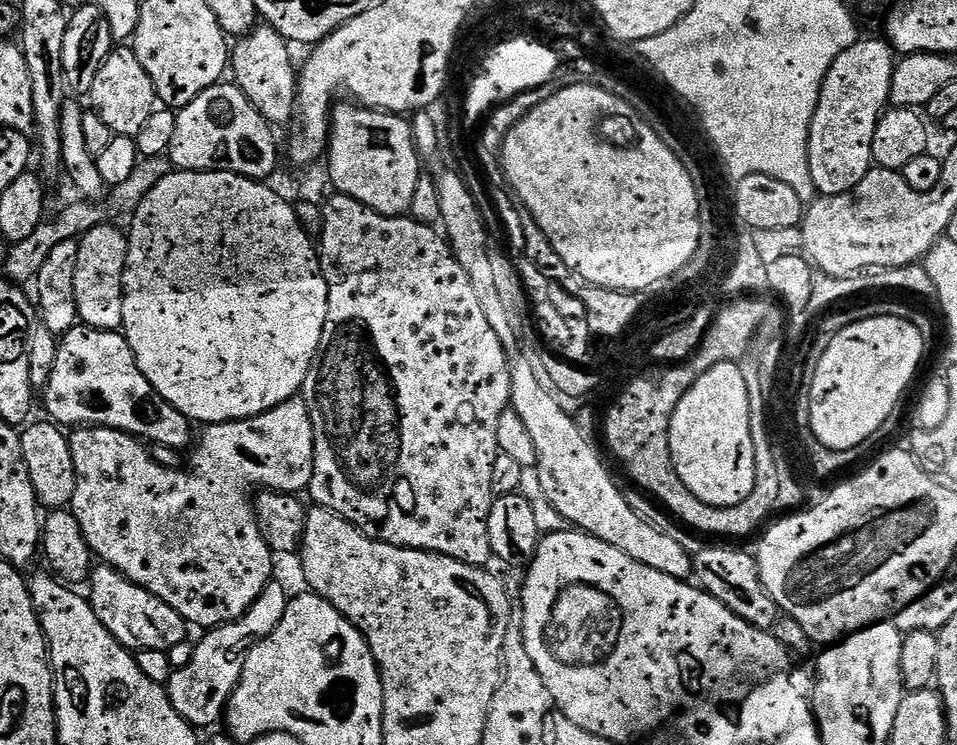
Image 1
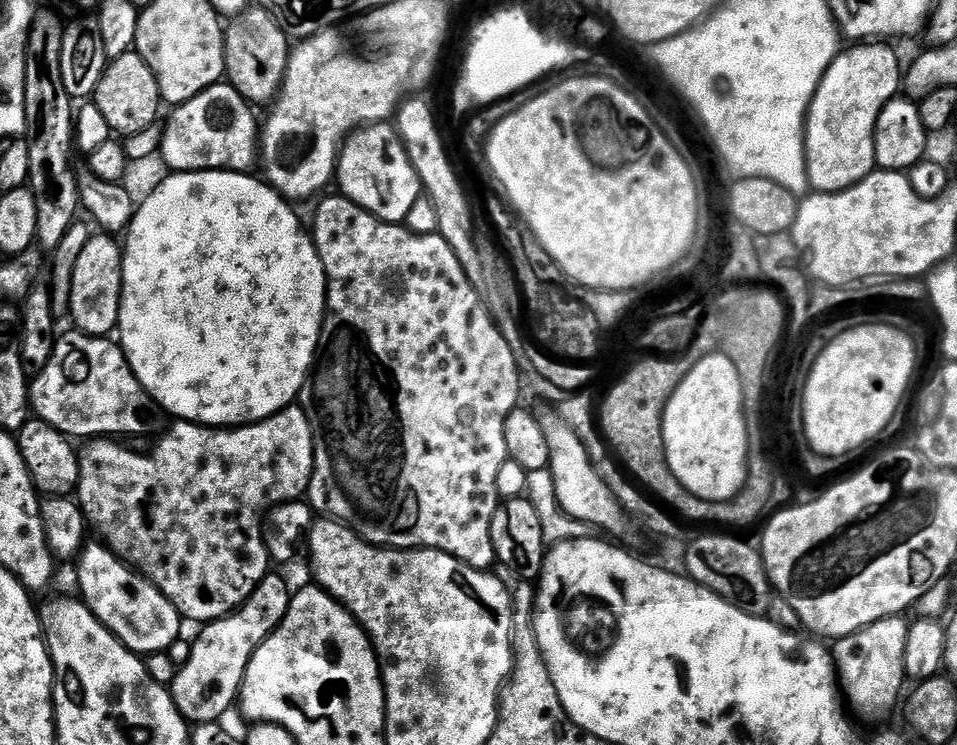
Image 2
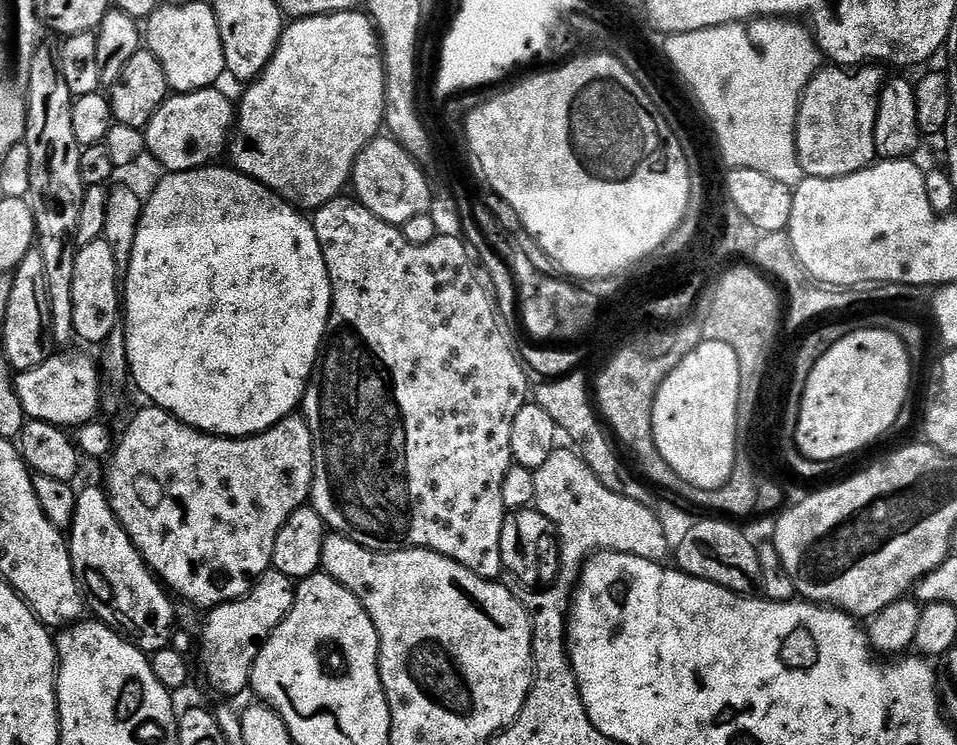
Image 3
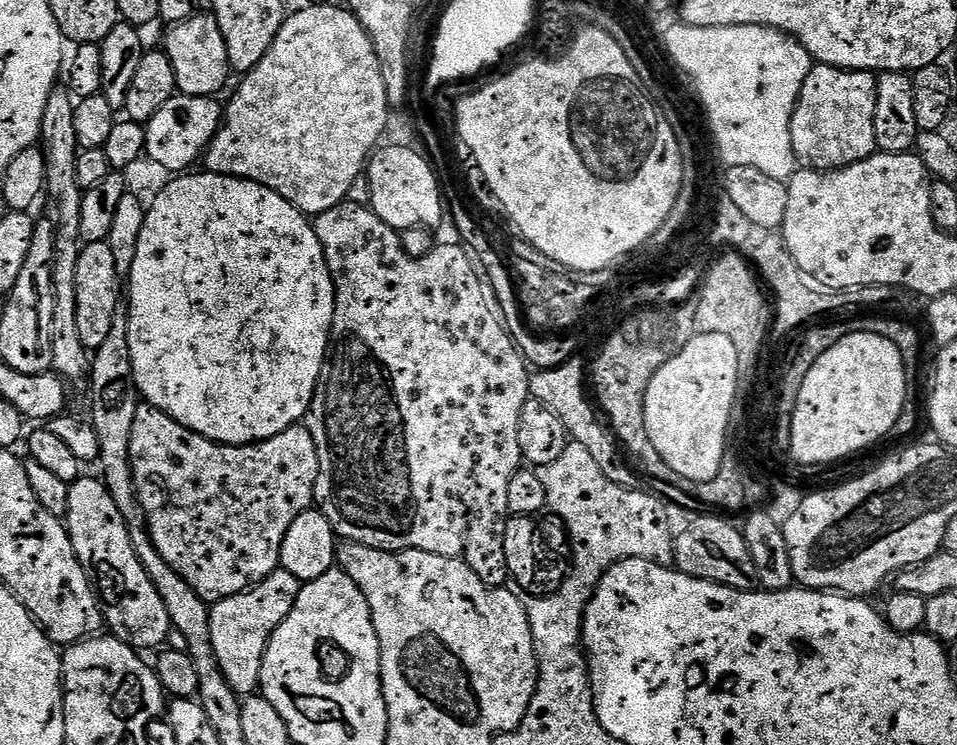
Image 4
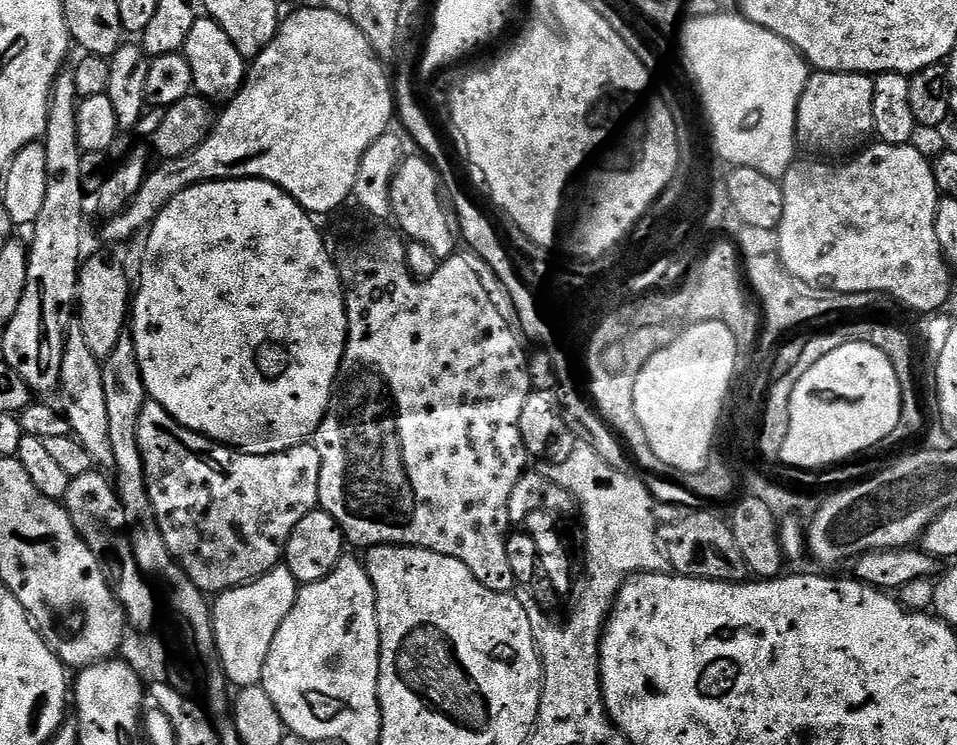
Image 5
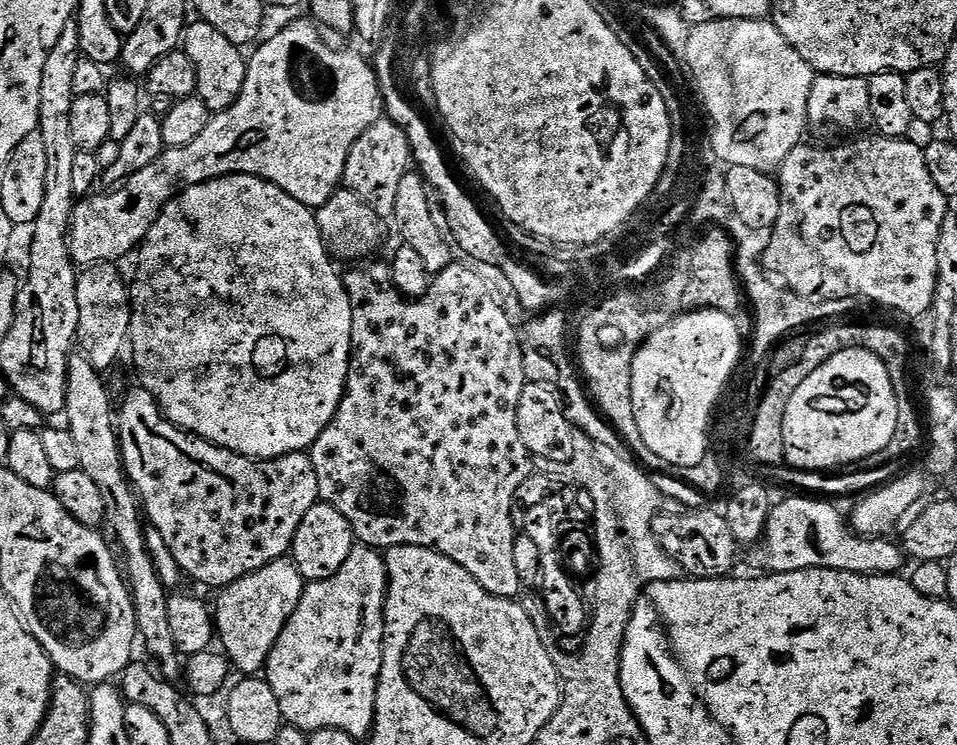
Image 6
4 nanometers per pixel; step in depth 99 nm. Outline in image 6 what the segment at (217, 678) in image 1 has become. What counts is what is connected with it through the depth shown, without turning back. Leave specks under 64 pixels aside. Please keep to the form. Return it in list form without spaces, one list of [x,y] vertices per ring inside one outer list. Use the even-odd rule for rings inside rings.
[[[285,558],[270,562],[265,568],[259,568],[258,571],[243,576],[241,580],[228,585],[219,593],[220,601],[214,604],[214,632],[218,637],[219,647],[237,673],[256,674],[259,673],[256,672],[259,668],[261,671],[267,665],[268,656],[274,650],[286,622],[294,614],[305,587],[303,574],[296,569],[291,559]]]

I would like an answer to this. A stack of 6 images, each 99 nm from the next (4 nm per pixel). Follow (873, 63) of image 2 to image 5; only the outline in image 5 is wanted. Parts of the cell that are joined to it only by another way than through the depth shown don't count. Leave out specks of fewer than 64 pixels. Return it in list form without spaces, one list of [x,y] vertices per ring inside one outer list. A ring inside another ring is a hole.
[[[819,70],[809,75],[796,111],[796,138],[803,147],[805,144],[816,152],[829,152],[832,156],[839,152],[852,154],[863,149],[873,139],[875,131],[874,79],[871,75]]]

